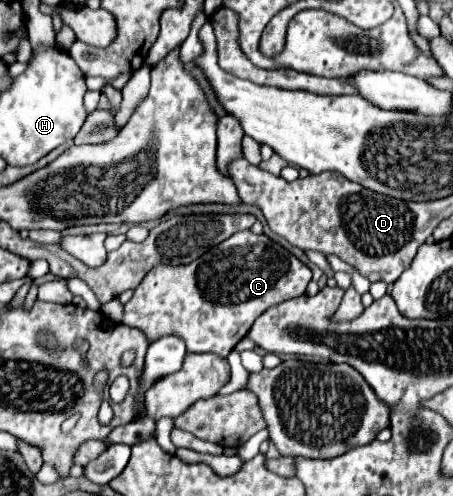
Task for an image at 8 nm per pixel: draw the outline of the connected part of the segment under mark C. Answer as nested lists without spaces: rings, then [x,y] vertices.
[[[243,230],[223,240],[219,246],[211,248],[207,254],[191,264],[157,264],[155,268],[151,268],[139,288],[135,288],[133,298],[123,306],[121,324],[141,330],[147,336],[149,344],[163,336],[177,336],[183,338],[183,342],[187,344],[187,352],[191,354],[213,352],[221,358],[227,358],[235,344],[245,338],[257,316],[261,316],[273,304],[277,306],[285,300],[303,296],[309,280],[311,270],[293,254],[289,254],[281,244],[273,242],[265,234],[253,234],[251,230]]]

